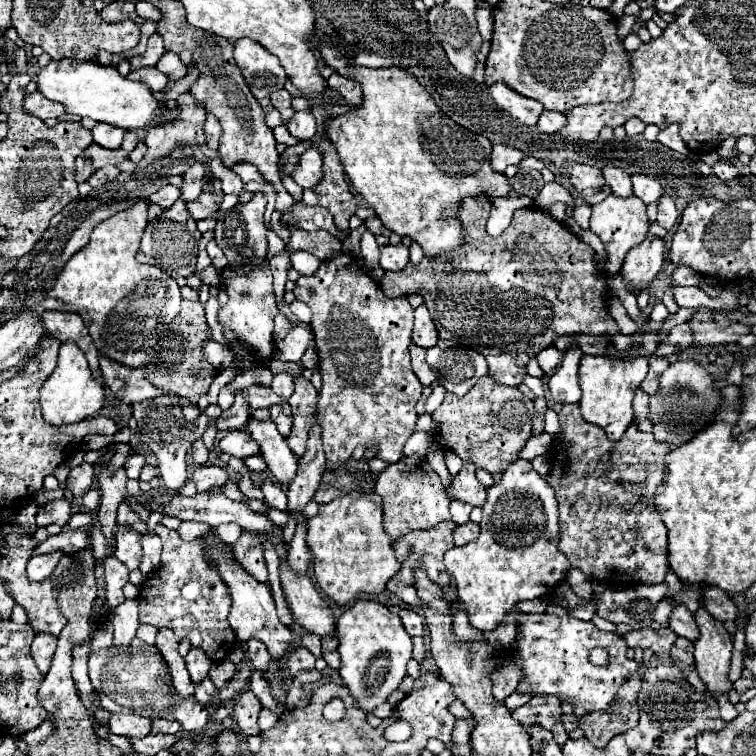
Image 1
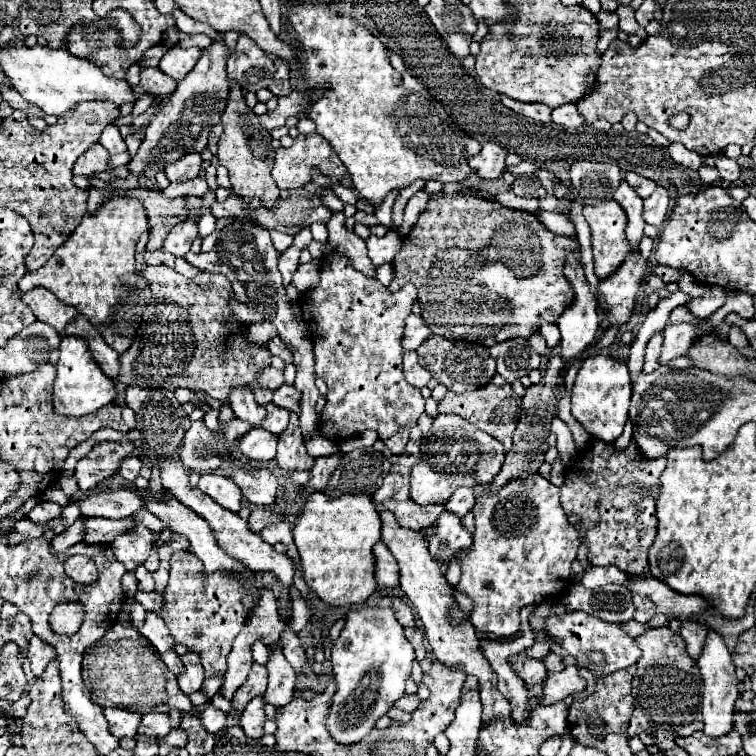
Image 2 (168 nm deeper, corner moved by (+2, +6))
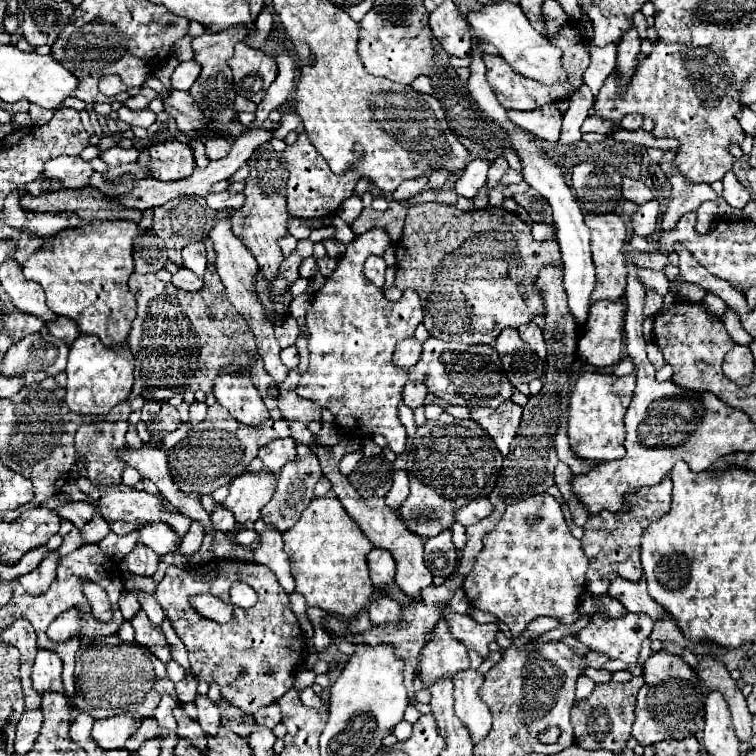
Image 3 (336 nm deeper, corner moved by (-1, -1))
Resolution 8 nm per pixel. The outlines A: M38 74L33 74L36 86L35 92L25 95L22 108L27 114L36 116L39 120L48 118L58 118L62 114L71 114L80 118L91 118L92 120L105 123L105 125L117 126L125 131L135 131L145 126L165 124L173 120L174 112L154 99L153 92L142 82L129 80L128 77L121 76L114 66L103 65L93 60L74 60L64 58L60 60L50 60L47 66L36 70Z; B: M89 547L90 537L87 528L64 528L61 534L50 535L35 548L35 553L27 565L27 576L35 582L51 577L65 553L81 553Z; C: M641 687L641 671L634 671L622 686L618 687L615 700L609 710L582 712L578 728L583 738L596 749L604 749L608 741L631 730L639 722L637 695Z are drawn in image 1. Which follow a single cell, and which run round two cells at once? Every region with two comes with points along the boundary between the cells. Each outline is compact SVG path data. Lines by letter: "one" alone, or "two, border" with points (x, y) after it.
A: two, border (37, 91), (60, 104), (65, 112)
B: two, border (64, 553), (61, 550), (57, 550), (34, 554)
C: one

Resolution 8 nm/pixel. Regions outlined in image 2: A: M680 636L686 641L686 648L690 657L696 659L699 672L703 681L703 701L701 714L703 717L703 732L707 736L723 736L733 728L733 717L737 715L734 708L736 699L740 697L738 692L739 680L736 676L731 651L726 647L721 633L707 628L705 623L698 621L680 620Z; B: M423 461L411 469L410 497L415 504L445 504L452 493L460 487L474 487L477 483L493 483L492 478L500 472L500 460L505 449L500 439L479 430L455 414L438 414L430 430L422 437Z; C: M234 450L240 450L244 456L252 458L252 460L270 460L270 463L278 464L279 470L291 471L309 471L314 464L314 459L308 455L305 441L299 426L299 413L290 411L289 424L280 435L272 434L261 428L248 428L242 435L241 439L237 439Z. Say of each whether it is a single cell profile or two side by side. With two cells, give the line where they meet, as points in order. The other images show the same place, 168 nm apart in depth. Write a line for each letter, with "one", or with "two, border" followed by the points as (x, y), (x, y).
A: two, border (708, 628), (701, 651), (696, 659)
B: one
C: two, border (278, 435), (276, 449), (273, 462)

